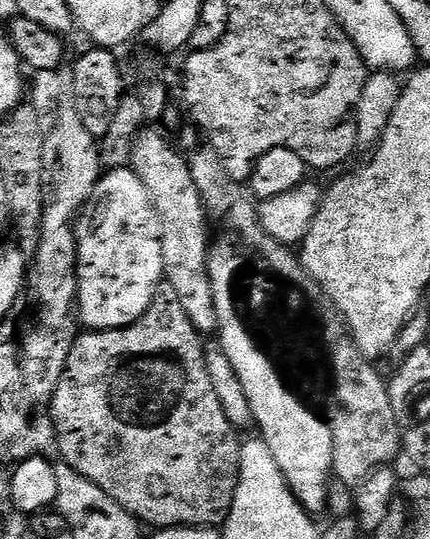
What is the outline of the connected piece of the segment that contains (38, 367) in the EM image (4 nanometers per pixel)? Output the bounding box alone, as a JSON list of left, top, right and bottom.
[19,92,101,404]

